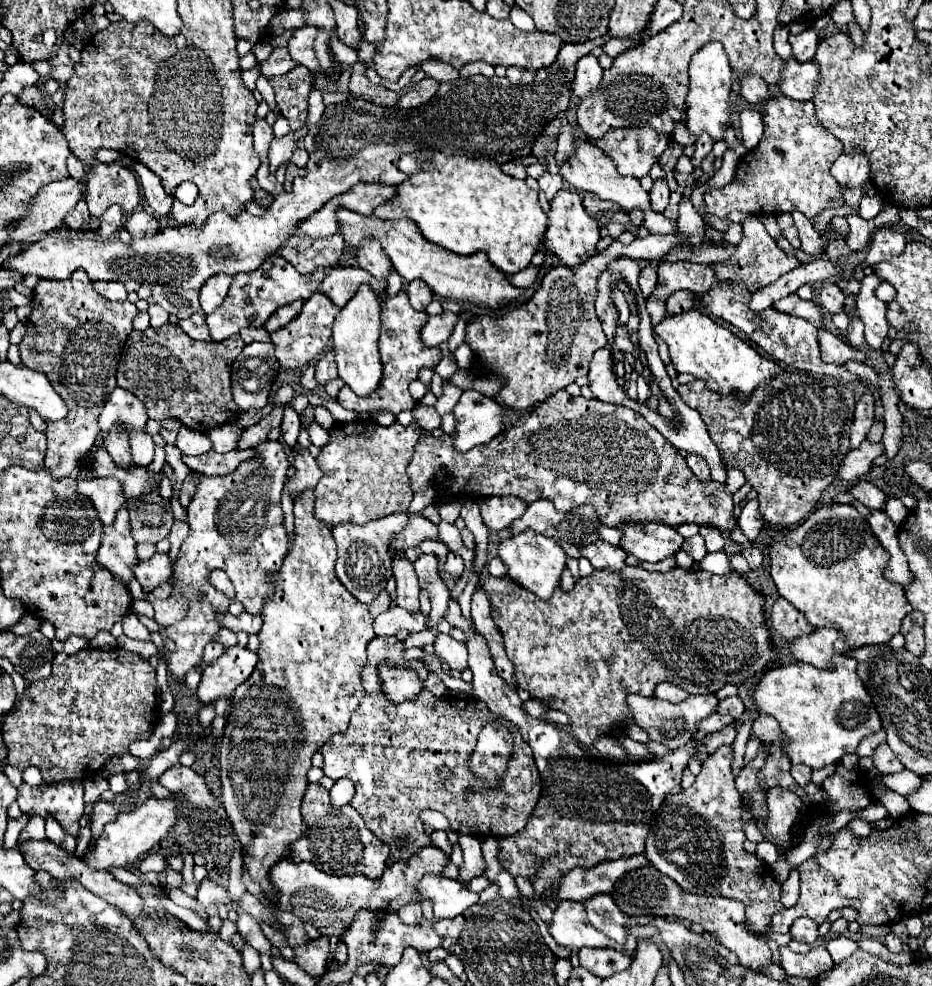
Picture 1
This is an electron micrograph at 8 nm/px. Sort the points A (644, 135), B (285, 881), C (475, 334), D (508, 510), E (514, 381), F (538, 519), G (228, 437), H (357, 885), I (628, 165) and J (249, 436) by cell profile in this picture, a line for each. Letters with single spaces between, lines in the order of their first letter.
A I
B H
C E
D
F
G
J

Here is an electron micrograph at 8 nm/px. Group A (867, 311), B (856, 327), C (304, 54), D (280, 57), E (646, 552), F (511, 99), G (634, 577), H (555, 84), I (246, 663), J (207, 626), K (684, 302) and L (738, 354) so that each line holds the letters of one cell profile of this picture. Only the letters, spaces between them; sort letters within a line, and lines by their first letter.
A
B
C
D
E
F H
G
I
J
K
L

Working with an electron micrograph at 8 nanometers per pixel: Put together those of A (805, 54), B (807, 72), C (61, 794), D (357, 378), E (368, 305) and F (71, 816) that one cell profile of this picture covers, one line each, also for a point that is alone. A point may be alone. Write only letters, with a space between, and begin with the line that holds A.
A
B
C F
D E

